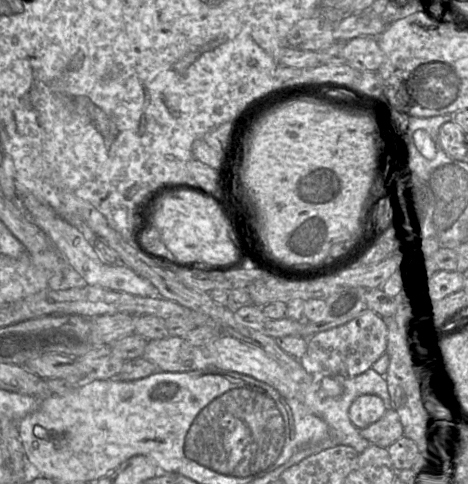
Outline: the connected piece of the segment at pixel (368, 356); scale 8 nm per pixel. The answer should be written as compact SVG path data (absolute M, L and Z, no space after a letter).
M366 308L347 323L316 333L307 341L307 352L300 359L307 371L313 375L350 378L371 369L386 353L387 327L381 316Z

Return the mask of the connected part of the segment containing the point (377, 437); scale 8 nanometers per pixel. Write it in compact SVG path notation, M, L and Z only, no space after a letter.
M389 408L378 421L360 429L360 434L370 444L388 448L403 437L403 426L398 413L394 409Z

